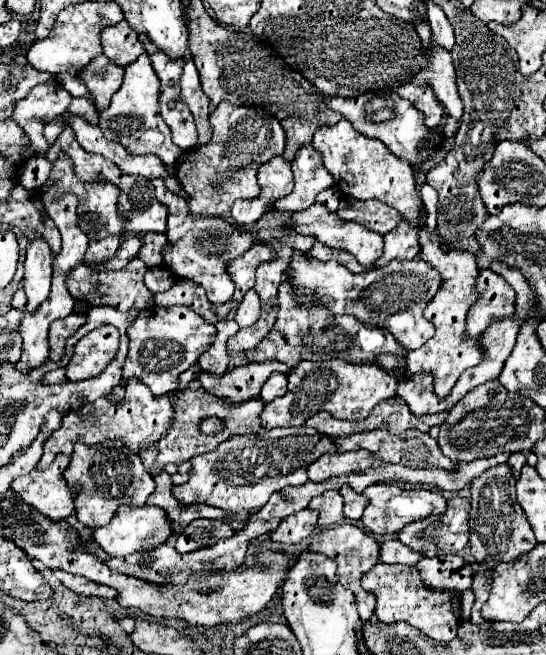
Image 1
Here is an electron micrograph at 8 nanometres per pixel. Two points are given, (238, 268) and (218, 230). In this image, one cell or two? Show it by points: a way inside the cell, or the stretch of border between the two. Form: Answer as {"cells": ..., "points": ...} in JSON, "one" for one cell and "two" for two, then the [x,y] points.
{"cells":"two","points":[[222,304],[232,299],[235,290],[233,280],[229,277],[226,270],[228,262],[231,259],[244,255],[245,251],[248,251],[259,241]]}

